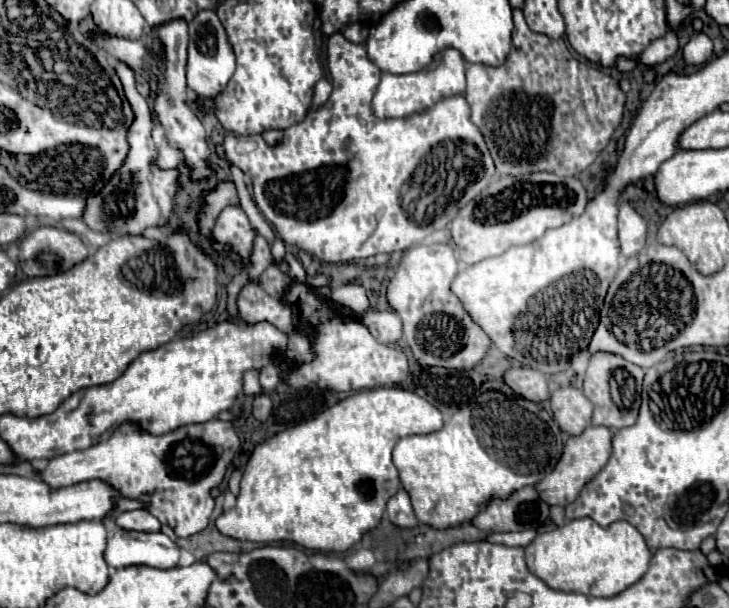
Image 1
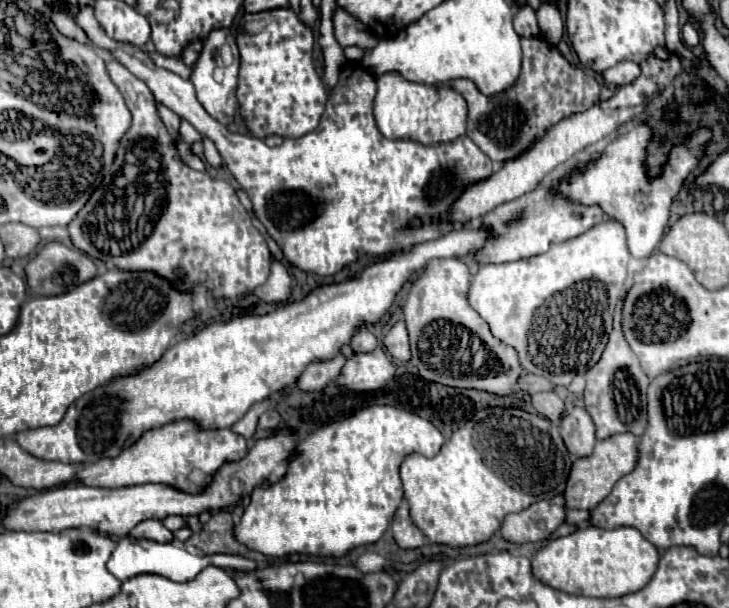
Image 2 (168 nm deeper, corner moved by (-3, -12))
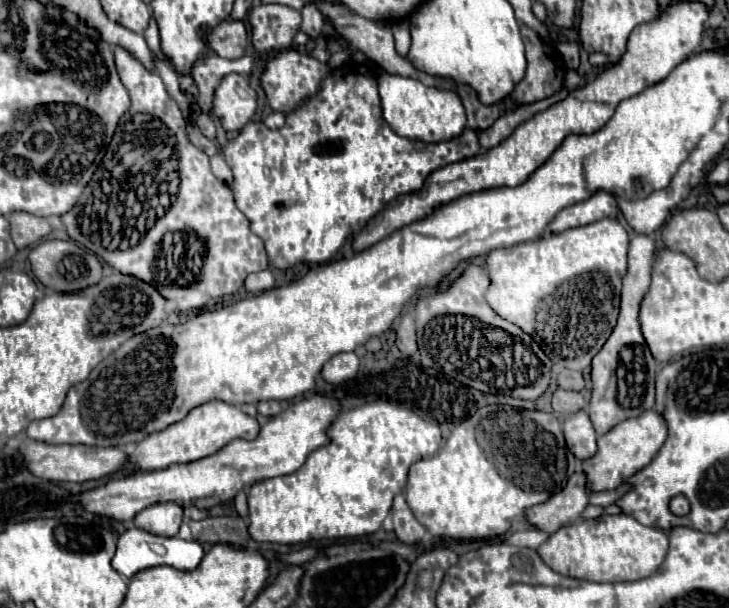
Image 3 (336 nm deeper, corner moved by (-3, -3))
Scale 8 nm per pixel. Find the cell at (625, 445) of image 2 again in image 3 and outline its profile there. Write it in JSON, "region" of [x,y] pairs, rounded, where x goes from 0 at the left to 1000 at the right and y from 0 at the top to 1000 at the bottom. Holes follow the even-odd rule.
{"region":[[[885,676],[882,683],[871,689],[857,689],[855,696],[844,699],[833,715],[819,722],[819,745],[816,752],[800,758],[800,771],[808,788],[808,808],[830,808],[844,804],[855,791],[860,791],[871,775],[879,775],[893,762],[893,755],[901,748],[907,732],[915,722],[915,692],[901,676]]]}

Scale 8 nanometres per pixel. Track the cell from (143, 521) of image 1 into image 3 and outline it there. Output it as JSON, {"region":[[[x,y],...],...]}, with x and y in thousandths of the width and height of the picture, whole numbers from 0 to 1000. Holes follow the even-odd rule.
{"region":[[[215,827],[185,850],[185,867],[207,873],[218,883],[240,883],[251,860],[251,834],[243,827]]]}

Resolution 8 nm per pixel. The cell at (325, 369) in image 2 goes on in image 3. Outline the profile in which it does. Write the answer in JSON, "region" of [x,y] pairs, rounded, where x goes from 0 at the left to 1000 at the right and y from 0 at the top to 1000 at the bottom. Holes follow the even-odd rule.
{"region":[[[465,581],[446,597],[440,617],[449,630],[473,630],[479,623],[487,623],[490,610],[492,610],[490,584],[487,581]]]}

